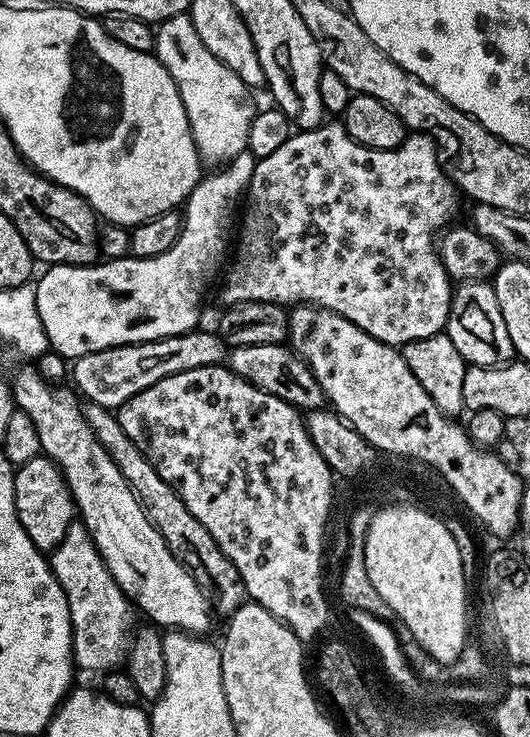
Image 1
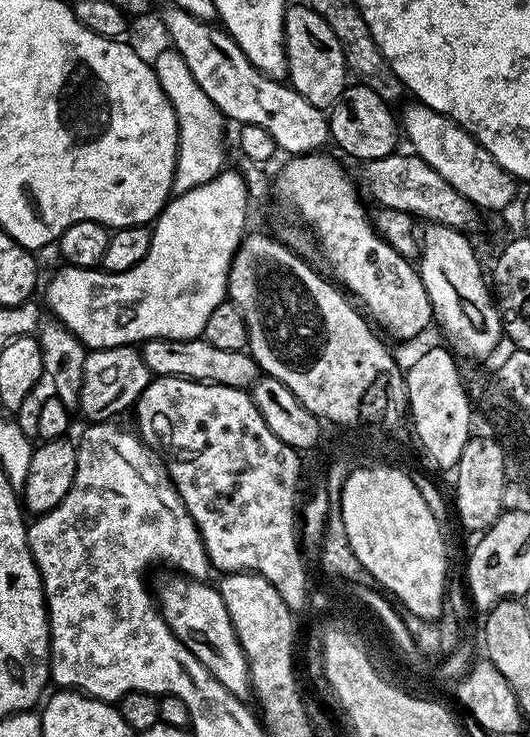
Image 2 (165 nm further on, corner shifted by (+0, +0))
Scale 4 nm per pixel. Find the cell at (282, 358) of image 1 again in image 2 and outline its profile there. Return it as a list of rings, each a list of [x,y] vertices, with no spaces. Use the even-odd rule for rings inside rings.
[[[202,338],[194,340],[145,340],[142,344],[142,355],[149,373],[153,377],[181,376],[187,380],[203,380],[205,384],[221,384],[231,388],[249,389],[262,373],[256,360],[247,351],[218,350]]]

